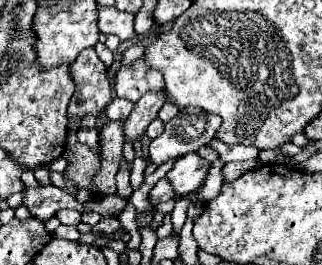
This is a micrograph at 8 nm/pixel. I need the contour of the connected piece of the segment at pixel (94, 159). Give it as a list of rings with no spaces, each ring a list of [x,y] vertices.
[[[77,143],[69,149],[69,159],[75,159],[75,165],[67,171],[69,179],[77,185],[77,187],[85,187],[85,189],[93,189],[91,185],[91,177],[97,173],[99,169],[99,155],[91,153],[87,145]]]

